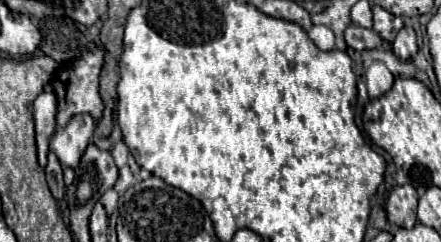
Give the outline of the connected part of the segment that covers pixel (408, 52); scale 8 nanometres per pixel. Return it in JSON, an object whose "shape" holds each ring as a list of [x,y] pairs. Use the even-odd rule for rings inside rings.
{"shape":[[[404,25],[398,31],[396,39],[392,41],[392,47],[394,47],[394,53],[396,53],[396,57],[400,61],[410,61],[416,55],[416,51],[418,51],[418,43],[416,43],[414,29],[410,25]]]}

